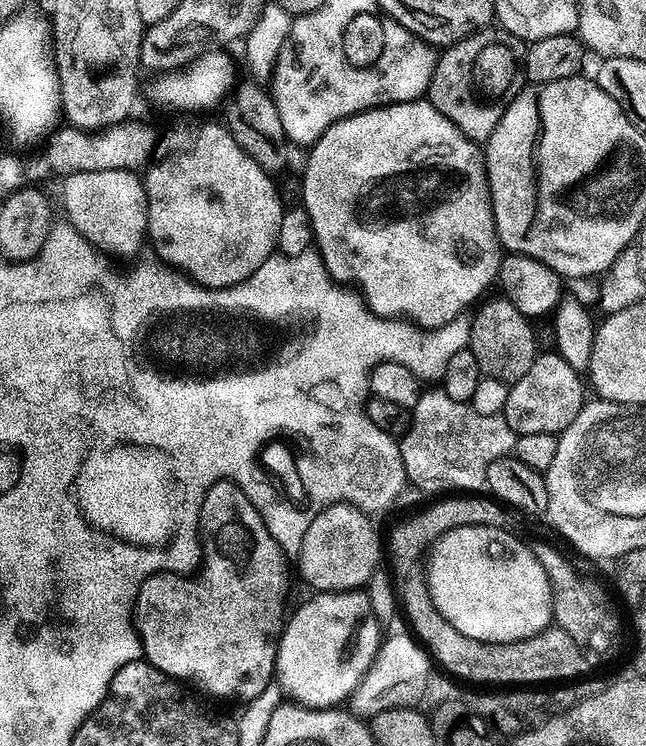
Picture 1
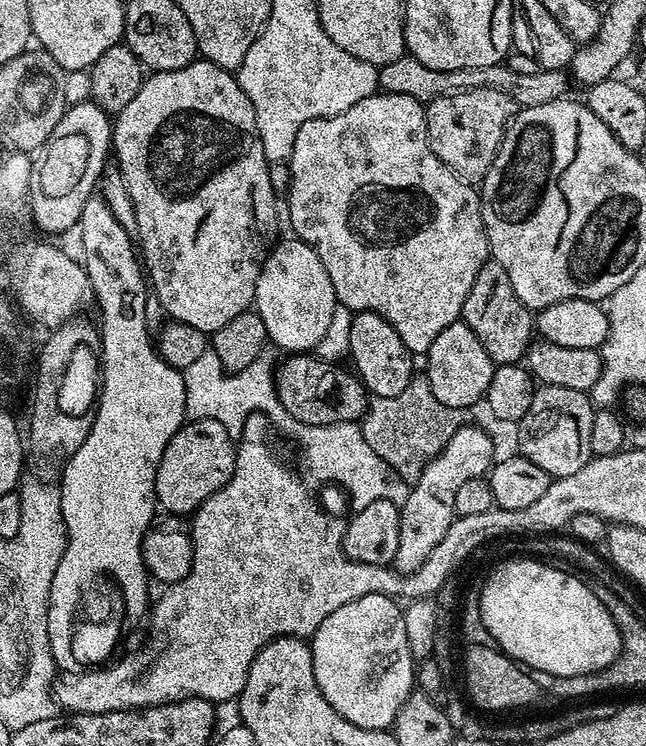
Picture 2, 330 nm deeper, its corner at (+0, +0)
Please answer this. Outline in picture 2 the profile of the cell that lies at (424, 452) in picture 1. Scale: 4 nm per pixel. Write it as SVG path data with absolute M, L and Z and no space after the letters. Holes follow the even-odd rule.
M416 374L402 394L394 394L394 398L378 396L369 399L360 429L366 442L370 442L370 450L374 450L378 458L387 462L402 480L415 482L426 465L443 450L446 442L454 438L459 428L465 427L464 416L465 409L442 406L442 402L434 398L427 379Z

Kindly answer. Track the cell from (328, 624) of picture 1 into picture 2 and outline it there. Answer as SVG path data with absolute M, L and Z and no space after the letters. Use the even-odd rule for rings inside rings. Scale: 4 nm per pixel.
M366 594L338 606L310 637L318 690L346 722L366 730L388 730L416 684L416 668L406 642L404 608L393 597Z

